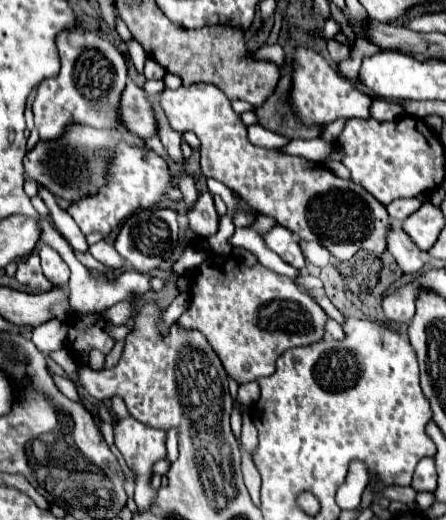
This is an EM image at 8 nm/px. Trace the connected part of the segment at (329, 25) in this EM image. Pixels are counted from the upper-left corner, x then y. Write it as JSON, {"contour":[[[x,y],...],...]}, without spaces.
{"contour":[[[330,18],[325,22],[325,25],[322,30],[309,32],[308,35],[312,37],[320,37],[323,39],[325,39],[326,37],[326,39],[330,39],[335,35],[339,34],[340,32],[340,27],[332,18]]]}

